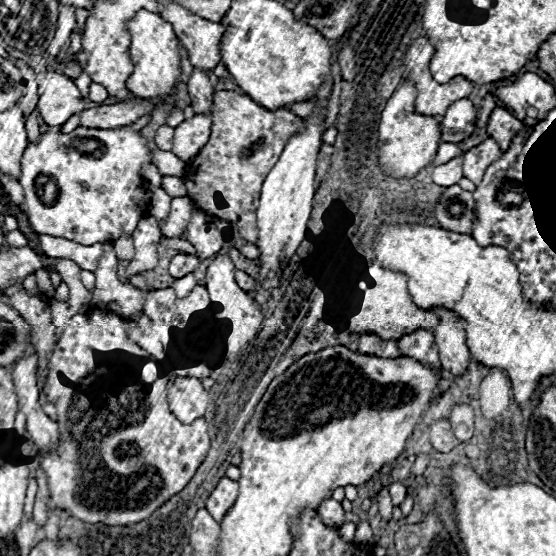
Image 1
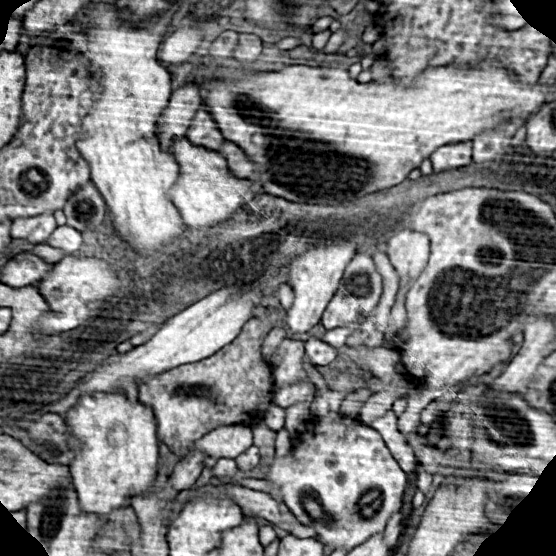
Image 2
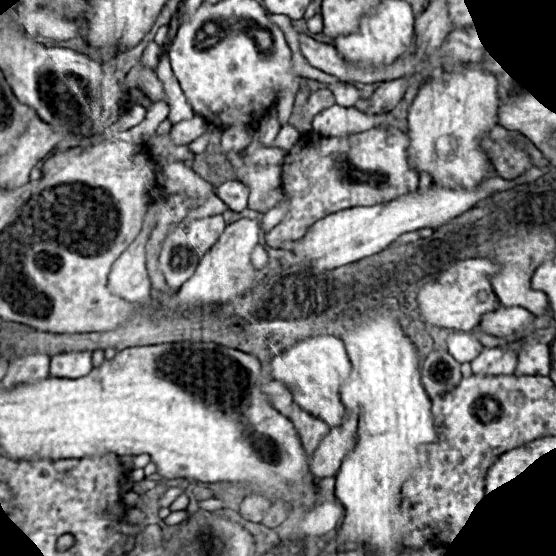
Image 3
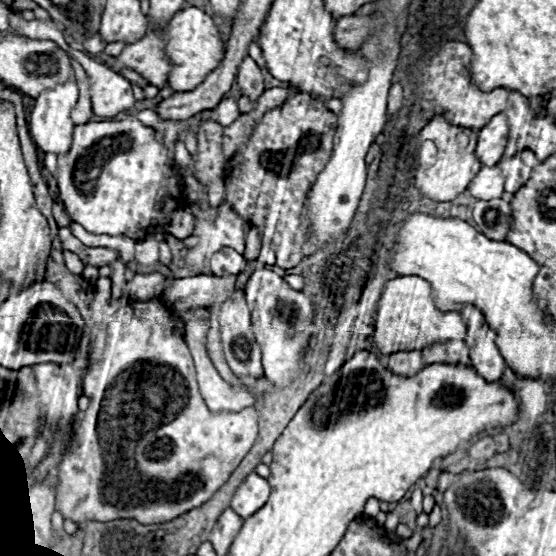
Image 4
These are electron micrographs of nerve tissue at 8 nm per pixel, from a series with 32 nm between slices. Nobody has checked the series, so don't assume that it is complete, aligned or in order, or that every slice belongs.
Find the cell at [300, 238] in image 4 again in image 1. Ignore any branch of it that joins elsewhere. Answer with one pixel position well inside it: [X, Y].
[224, 181]

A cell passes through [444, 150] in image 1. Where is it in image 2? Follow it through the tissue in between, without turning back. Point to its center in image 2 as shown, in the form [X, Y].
[49, 254]

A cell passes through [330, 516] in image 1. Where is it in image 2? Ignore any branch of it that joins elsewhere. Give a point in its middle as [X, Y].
[381, 69]

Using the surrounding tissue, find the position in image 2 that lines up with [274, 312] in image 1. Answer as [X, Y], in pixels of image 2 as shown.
[287, 255]

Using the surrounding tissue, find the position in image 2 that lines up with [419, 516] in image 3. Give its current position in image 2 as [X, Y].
[82, 66]

